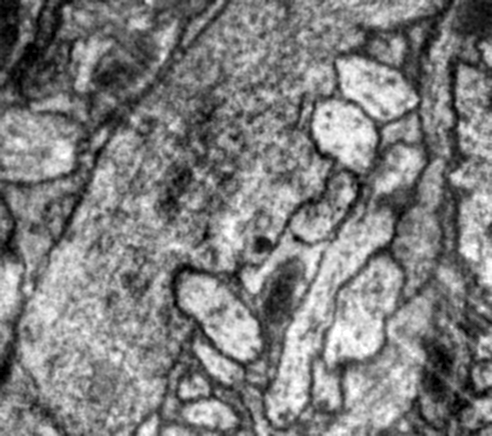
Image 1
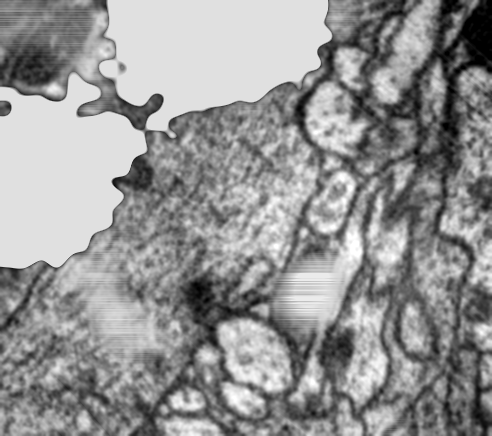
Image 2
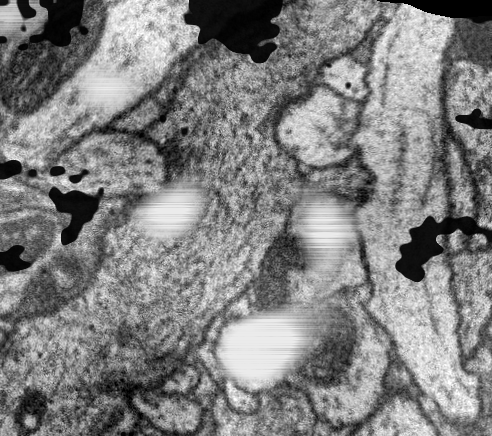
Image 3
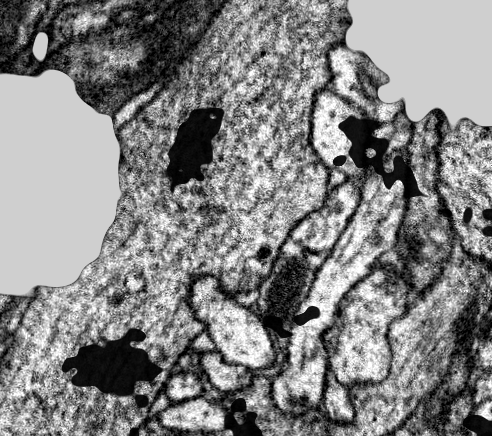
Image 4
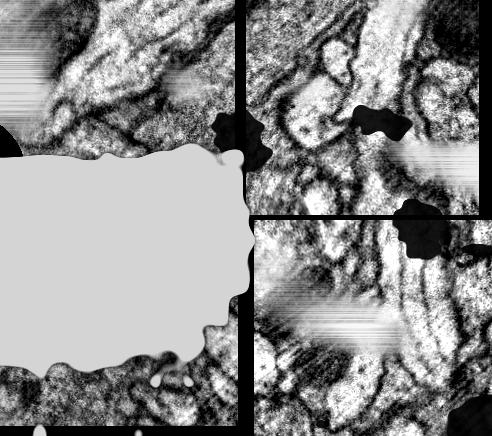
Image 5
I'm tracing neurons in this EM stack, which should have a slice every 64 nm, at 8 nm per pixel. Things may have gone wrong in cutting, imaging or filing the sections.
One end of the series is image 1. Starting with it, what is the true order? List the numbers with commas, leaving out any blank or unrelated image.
1, 4, 2, 5, 3

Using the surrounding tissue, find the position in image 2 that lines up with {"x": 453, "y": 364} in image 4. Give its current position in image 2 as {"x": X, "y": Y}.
{"x": 445, "y": 352}

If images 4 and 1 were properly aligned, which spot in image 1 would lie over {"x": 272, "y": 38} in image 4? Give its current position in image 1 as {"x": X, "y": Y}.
{"x": 276, "y": 46}

